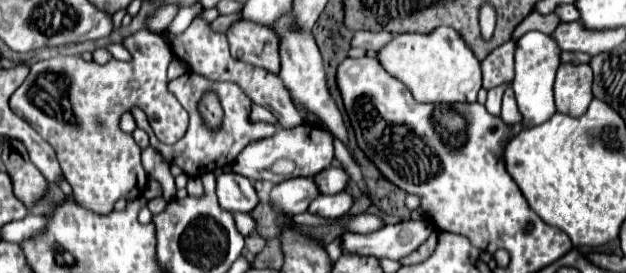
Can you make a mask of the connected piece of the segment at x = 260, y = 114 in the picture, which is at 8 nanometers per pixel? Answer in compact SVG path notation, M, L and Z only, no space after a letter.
M254 103L252 104L250 117L254 121L270 122L270 124L276 124L276 122L278 122L266 108L262 108L262 106L258 106Z

